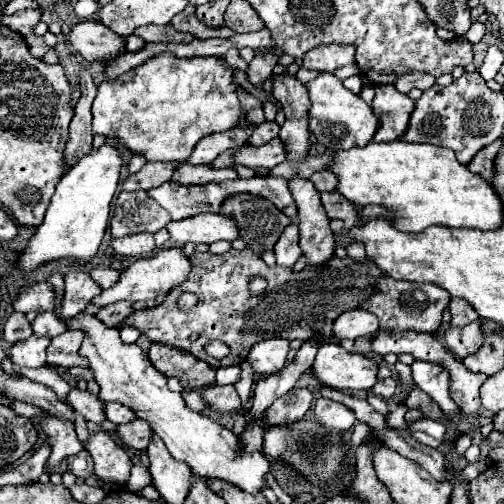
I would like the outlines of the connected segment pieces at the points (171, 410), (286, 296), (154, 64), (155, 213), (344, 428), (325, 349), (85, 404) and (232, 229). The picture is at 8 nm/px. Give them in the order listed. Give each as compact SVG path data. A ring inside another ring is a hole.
M80 312L64 322L68 328L80 328L86 332L80 354L90 360L90 370L100 384L100 400L120 402L132 408L136 416L146 420L164 440L174 460L186 462L196 476L228 480L242 492L262 492L266 488L266 474L272 474L270 460L262 452L246 452L238 434L226 430L200 412L188 410L180 392L168 390L166 376L150 364L148 356L136 344L122 344L116 328L106 328L100 320L86 312Z
M248 250L192 254L190 262L192 268L188 280L172 288L160 306L134 312L132 316L124 318L118 328L132 326L140 334L148 336L150 342L180 348L200 360L206 360L214 368L242 364L250 348L264 338L308 340L308 336L312 336L312 328L320 328L320 332L324 332L324 340L328 340L332 320L336 320L336 316L344 310L358 308L360 300L366 300L372 294L372 284L382 276L382 272L370 260L356 264L348 256L334 256L328 264L324 264L324 268L304 268L302 272L294 272L292 268L284 266L270 268L260 256ZM252 276L264 276L268 280L268 288L262 296L252 296L248 292L248 280ZM186 290L198 296L196 308L192 308L188 314L176 308L178 296ZM192 334L198 334L198 340L192 340ZM210 340L222 340L228 344L230 354L222 360L206 356L204 346Z
M166 52L146 60L144 64L126 72L118 80L102 82L92 102L92 116L94 116L94 126L92 126L94 134L102 134L108 140L114 140L114 144L130 150L132 154L144 156L148 162L170 164L170 162L186 162L200 138L238 126L240 120L244 118L244 112L236 98L236 82L232 78L230 66L224 60L216 56L176 58Z
M120 192L110 220L110 234L112 238L126 238L140 232L158 232L168 218L168 212L154 204L146 192Z
M318 398L314 404L314 416L316 422L322 424L328 430L340 430L340 432L348 432L352 430L356 416L350 408L346 408L340 402L334 402L330 398Z
M338 342L320 344L312 364L316 378L334 390L366 390L376 382L376 362L358 352L346 352Z
M72 388L66 396L66 404L70 404L76 412L80 412L88 422L100 424L104 420L104 402L100 402L98 396L90 394L88 390Z
M200 214L184 220L170 220L166 224L170 240L178 246L192 244L212 244L216 240L236 240L236 224L222 214Z

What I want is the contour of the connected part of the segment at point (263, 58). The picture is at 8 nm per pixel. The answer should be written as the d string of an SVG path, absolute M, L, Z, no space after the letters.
M260 54L256 56L250 64L248 64L248 70L246 70L246 76L250 80L250 84L254 88L262 88L262 84L272 76L272 70L276 66L276 60L278 56L276 54Z

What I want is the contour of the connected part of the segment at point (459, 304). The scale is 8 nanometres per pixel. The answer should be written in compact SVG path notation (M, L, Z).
M452 298L450 304L448 304L448 310L450 310L450 314L452 314L450 326L466 326L466 324L478 320L474 308L472 308L468 302L460 300L460 298Z

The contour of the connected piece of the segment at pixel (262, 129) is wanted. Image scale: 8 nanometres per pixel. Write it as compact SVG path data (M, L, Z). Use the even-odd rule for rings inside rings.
M264 122L262 126L258 126L258 128L252 132L252 136L250 136L248 142L254 144L254 146L266 144L266 142L270 142L272 138L278 136L278 130L280 130L280 126L278 126L276 122Z

